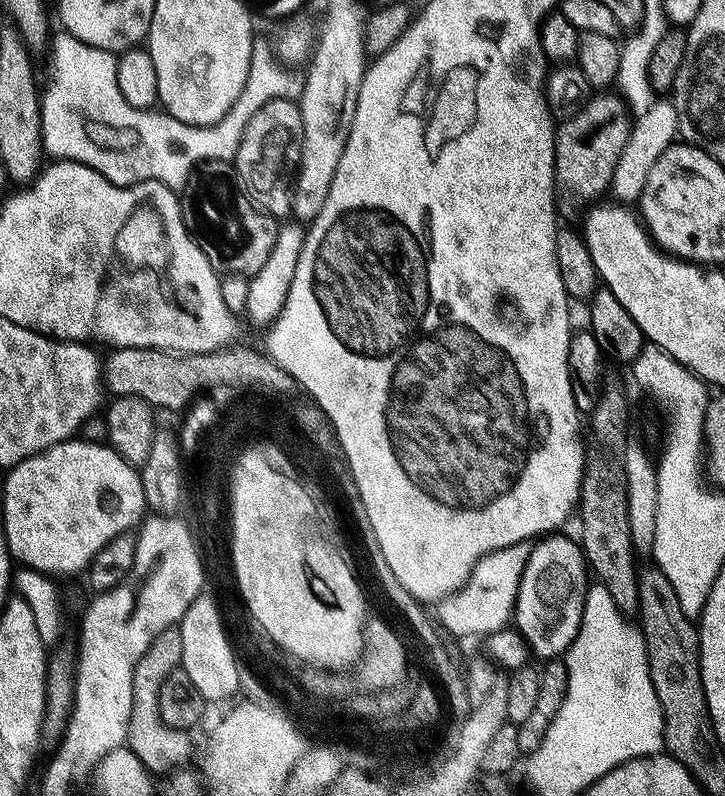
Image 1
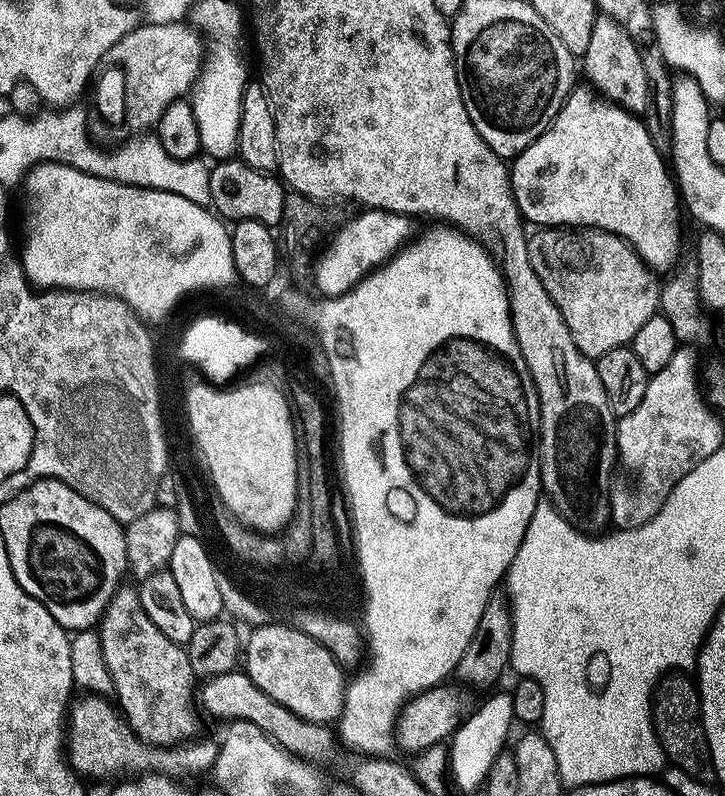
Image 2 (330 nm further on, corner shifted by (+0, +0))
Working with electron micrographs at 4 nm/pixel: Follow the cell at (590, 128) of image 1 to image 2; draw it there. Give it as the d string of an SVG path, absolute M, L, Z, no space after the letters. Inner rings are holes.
M598 18L594 24L594 34L590 46L586 46L582 57L587 83L599 92L605 100L620 105L627 112L643 114L650 98L646 71L642 62L642 52L624 28L623 23L609 18Z

